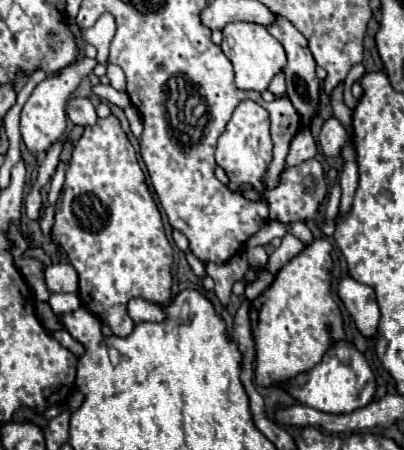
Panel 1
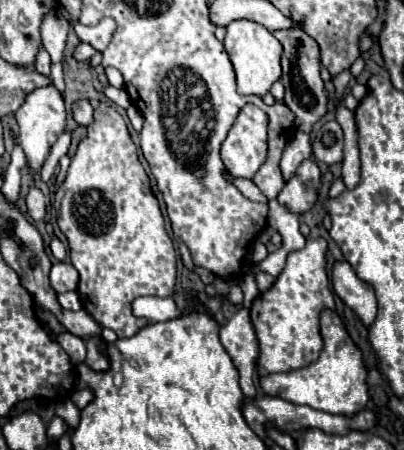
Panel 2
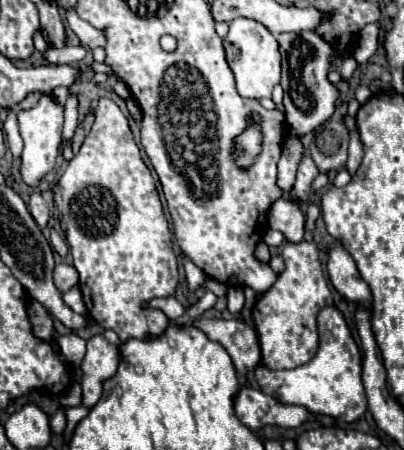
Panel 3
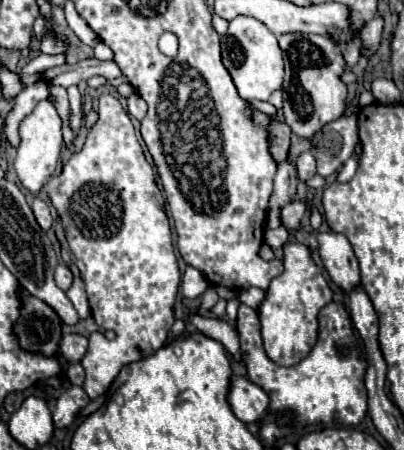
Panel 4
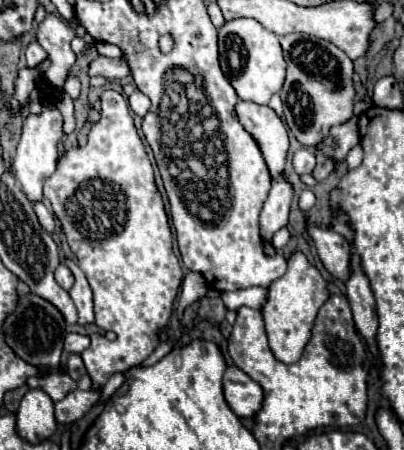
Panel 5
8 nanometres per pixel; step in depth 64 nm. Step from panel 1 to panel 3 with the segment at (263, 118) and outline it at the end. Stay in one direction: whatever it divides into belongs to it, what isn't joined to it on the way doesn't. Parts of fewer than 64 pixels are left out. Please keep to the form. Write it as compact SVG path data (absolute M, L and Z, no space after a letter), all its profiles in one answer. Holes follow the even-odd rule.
M250 124L248 132L244 132L244 136L240 136L238 146L242 148L238 162L242 166L252 164L252 158L256 156L256 152L260 152L260 128L256 128L256 124Z

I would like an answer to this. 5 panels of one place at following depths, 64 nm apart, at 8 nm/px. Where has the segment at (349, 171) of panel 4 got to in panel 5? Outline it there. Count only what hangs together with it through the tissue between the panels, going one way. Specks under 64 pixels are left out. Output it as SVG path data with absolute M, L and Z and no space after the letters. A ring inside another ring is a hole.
M357 144L354 146L349 152L345 159L348 169L353 170L354 168L358 167L362 163L363 159L363 149L361 144Z

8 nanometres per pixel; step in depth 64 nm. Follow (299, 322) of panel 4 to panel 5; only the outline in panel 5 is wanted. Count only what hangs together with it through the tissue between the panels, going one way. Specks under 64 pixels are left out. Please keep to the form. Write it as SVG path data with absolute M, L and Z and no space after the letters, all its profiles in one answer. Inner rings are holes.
M294 252L288 260L288 270L282 278L274 280L268 288L268 302L262 308L266 334L274 356L284 364L294 364L300 360L304 352L304 344L308 344L308 336L312 330L312 320L316 318L320 306L328 300L326 282L320 272L306 260L302 252Z

